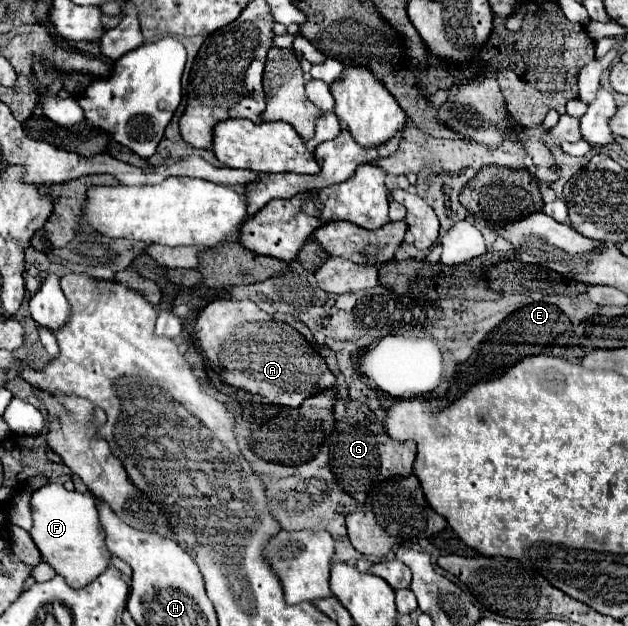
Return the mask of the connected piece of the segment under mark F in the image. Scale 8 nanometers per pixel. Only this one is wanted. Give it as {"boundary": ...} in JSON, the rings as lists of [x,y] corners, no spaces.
{"boundary":[[[62,483],[40,487],[32,495],[32,519],[34,525],[30,537],[36,543],[42,561],[48,563],[56,571],[56,575],[64,577],[70,587],[86,587],[110,567],[112,553],[106,549],[96,499],[90,493],[82,495],[78,491],[66,491]]]}

